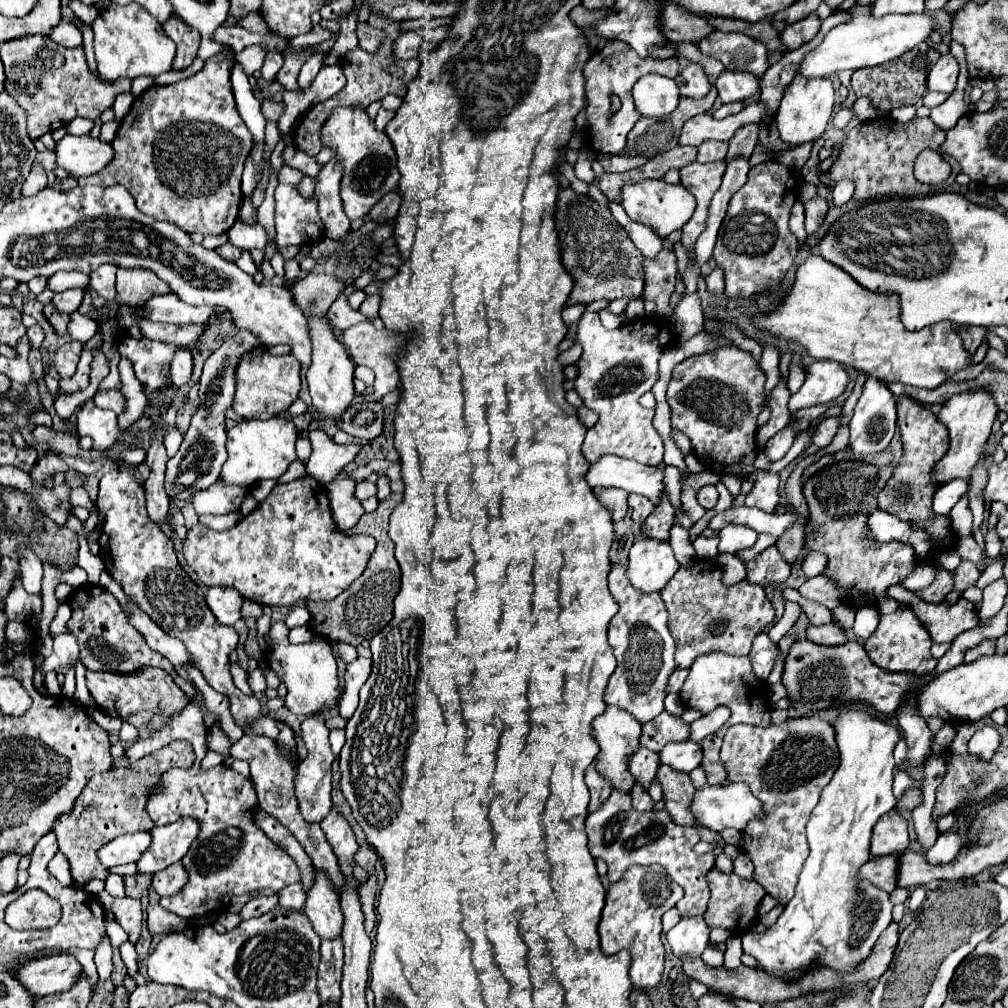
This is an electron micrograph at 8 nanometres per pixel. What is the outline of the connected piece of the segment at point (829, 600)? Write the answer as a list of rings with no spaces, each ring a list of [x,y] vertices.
[[[818,575],[818,577],[812,577],[808,579],[800,589],[800,595],[804,599],[810,599],[810,601],[826,601],[826,607],[828,609],[834,609],[840,605],[840,597],[842,597],[842,591],[836,589],[828,577],[824,575]]]

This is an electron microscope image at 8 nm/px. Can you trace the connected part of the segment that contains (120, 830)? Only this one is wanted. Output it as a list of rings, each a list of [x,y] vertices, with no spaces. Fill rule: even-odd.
[[[174,741],[168,747],[160,749],[158,753],[142,757],[138,763],[128,765],[126,759],[120,759],[112,765],[110,771],[94,775],[80,797],[76,799],[74,809],[68,815],[62,815],[56,825],[54,833],[58,835],[60,851],[70,861],[70,873],[78,887],[84,887],[90,879],[106,879],[108,869],[98,859],[98,849],[112,839],[124,833],[138,833],[150,831],[154,827],[152,819],[148,817],[144,805],[148,789],[158,783],[160,775],[170,767],[190,767],[194,763],[194,751],[184,741]]]

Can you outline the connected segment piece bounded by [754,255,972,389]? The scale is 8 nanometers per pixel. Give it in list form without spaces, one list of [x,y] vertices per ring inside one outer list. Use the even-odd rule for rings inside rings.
[[[812,255],[798,267],[796,283],[786,295],[786,299],[782,301],[782,305],[770,315],[754,321],[754,325],[774,335],[798,341],[804,347],[804,351],[816,359],[838,361],[846,367],[874,375],[876,379],[884,383],[900,381],[900,383],[922,387],[922,389],[936,389],[940,387],[940,383],[950,381],[958,371],[970,367],[972,355],[964,351],[962,339],[956,333],[952,323],[936,323],[920,331],[904,331],[900,323],[900,301],[898,299],[900,297],[896,293],[874,293],[874,291],[860,287],[860,283],[848,277],[846,271],[842,271],[840,267],[834,267],[820,255]]]

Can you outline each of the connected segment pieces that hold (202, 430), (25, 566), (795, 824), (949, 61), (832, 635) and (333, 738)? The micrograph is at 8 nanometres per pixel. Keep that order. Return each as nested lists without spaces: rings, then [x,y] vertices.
[[[238,331],[234,337],[224,339],[224,343],[208,357],[204,363],[204,371],[200,377],[200,405],[192,417],[188,431],[184,433],[184,441],[178,453],[166,465],[166,493],[172,499],[190,501],[198,489],[210,487],[218,477],[224,461],[228,459],[226,451],[226,411],[232,407],[232,395],[236,393],[236,367],[244,353],[254,347],[262,347],[256,335],[248,335],[248,331]]]
[[[30,547],[20,549],[20,569],[22,569],[22,585],[28,593],[40,593],[42,583],[42,561],[36,557],[36,553]]]
[[[814,715],[786,719],[782,725],[770,725],[766,729],[752,727],[752,725],[732,725],[732,727],[728,727],[728,731],[724,735],[720,759],[724,763],[724,769],[728,771],[728,779],[732,783],[736,783],[736,781],[748,783],[752,793],[764,805],[764,817],[750,821],[748,827],[744,829],[740,849],[742,849],[742,853],[746,853],[752,859],[752,863],[756,867],[754,879],[766,889],[768,895],[772,895],[778,903],[786,905],[788,899],[792,899],[792,895],[794,895],[798,875],[808,857],[806,823],[810,819],[810,813],[818,805],[822,787],[828,785],[828,781],[832,779],[832,773],[838,767],[838,749],[836,749],[836,741],[834,741],[834,729],[830,723],[826,723]]]
[[[944,55],[930,69],[928,79],[926,79],[926,89],[928,91],[952,93],[954,87],[956,87],[956,77],[958,77],[958,63],[956,63],[956,59],[952,55]]]
[[[830,623],[830,625],[822,625],[822,627],[814,627],[810,625],[806,629],[806,635],[812,643],[818,643],[818,645],[840,645],[840,643],[848,643],[850,639],[846,637],[844,629],[840,629],[836,623]]]
[[[332,729],[330,731],[330,743],[332,743],[332,753],[334,755],[338,755],[340,753],[340,749],[342,749],[342,745],[344,745],[344,729]]]

